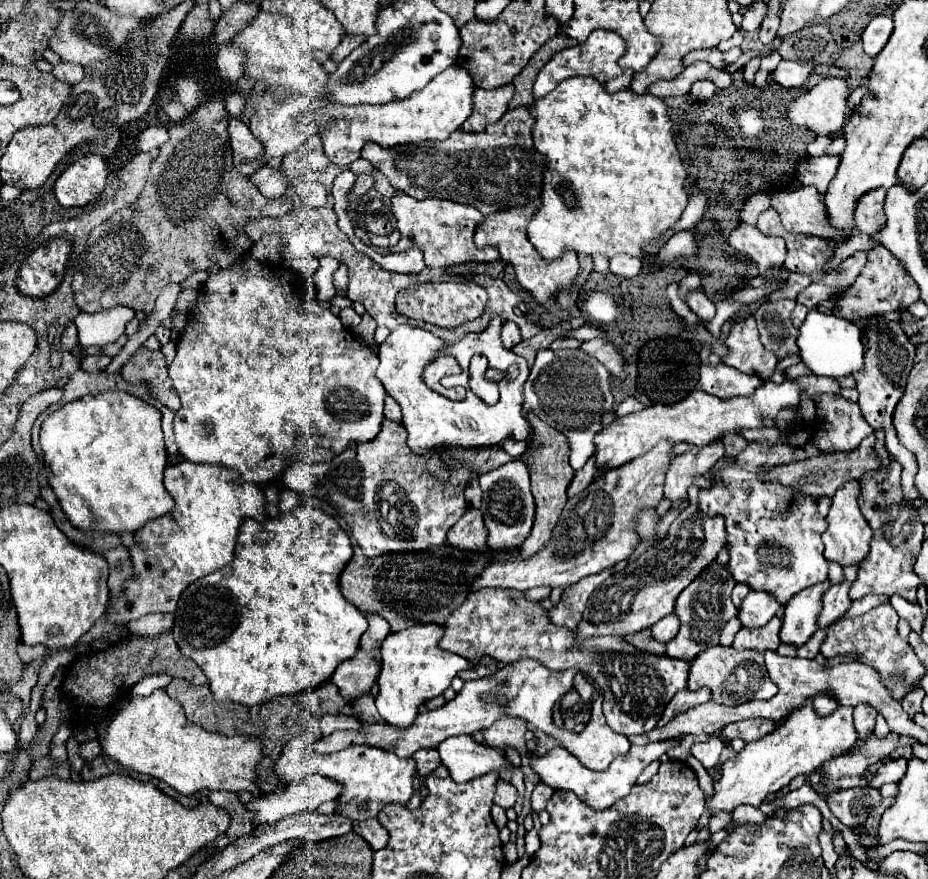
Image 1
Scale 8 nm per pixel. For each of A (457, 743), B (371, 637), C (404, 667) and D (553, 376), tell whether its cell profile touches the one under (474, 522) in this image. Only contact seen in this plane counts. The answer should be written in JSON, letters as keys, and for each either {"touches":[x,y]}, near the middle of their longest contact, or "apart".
{"A":"apart","B":"apart","C":"apart","D":"apart"}

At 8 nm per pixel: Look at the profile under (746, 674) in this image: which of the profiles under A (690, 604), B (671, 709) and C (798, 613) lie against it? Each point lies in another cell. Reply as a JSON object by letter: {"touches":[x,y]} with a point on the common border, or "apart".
{"A":{"touches":[704,650]},"B":{"touches":[701,687]},"C":"apart"}

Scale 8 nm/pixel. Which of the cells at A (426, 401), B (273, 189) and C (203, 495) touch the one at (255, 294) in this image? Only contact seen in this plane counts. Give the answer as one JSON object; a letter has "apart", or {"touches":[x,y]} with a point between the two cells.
{"A":{"touches":[376,374]},"B":"apart","C":{"touches":[224,467]}}

